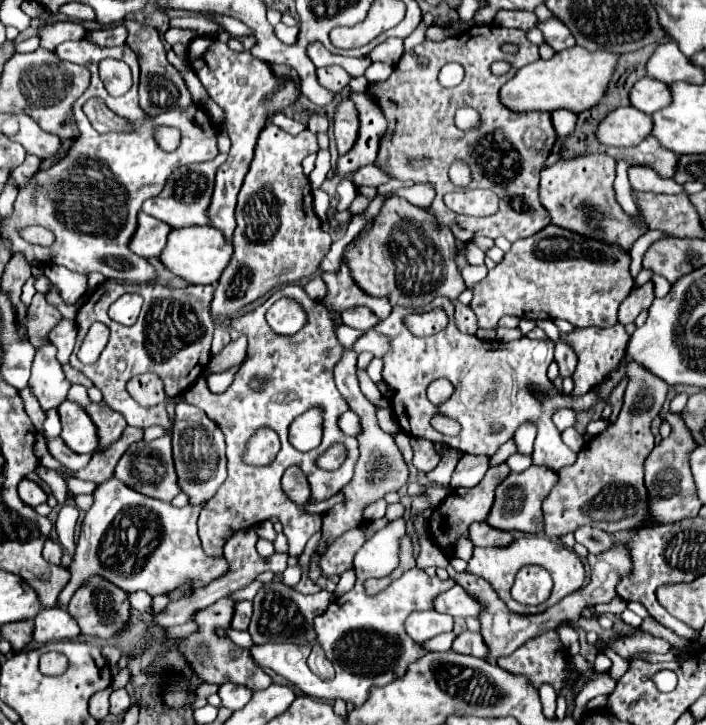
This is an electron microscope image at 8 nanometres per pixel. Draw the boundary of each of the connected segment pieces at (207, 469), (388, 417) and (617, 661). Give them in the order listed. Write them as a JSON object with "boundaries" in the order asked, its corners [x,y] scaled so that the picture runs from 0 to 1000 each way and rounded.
{"boundaries":[[[[283,566],[283,574],[249,574],[244,590],[246,640],[258,676],[269,684],[269,695],[295,692],[320,659],[320,629],[317,629],[317,599],[312,590]]],[[[538,563],[535,566],[535,585],[544,596],[552,596],[552,599],[567,596],[567,588],[564,588],[564,579],[558,577],[555,563]]],[[[863,894],[857,897],[857,902],[867,912],[867,919],[863,923],[861,928],[867,935],[870,935],[874,939],[875,935],[881,934],[885,930],[885,927],[890,924],[891,913],[890,910],[882,909],[881,906],[870,901]]]]}

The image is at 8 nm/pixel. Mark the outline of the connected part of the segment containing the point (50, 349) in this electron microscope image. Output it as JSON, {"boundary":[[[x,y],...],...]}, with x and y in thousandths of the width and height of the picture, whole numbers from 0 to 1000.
{"boundary":[[[68,474],[62,480],[54,480],[40,535],[54,549],[59,566],[82,563],[93,552],[99,532],[102,530],[91,521],[88,505],[79,497],[76,477]]]}

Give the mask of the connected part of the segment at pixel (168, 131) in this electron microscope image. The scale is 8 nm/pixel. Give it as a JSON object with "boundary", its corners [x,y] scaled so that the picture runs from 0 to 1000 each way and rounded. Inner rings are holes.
{"boundary":[[[224,174],[221,177],[221,193],[224,193],[224,199],[227,199],[229,207],[238,207],[241,210],[241,207],[249,207],[249,201],[255,196],[255,185],[246,177]]]}

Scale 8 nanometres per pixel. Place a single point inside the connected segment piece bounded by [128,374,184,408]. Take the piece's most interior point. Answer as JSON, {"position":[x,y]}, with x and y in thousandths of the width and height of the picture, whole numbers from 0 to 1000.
{"position":[208,537]}

